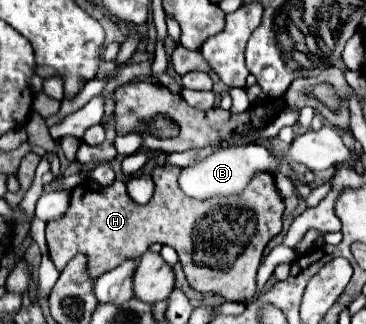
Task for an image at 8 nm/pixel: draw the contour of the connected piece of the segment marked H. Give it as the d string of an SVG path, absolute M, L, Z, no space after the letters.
M158 166L152 170L154 180L154 196L148 204L136 204L128 194L124 182L116 180L112 186L102 188L94 180L86 178L72 190L72 202L68 212L50 224L46 224L46 240L48 240L48 254L54 266L62 272L64 266L76 256L84 254L88 258L88 276L92 280L100 278L104 272L120 266L124 260L138 260L150 244L160 242L172 246L184 266L186 280L192 288L204 294L220 294L230 302L250 302L256 296L256 272L260 266L262 250L266 248L268 240L282 230L282 212L284 212L284 198L280 196L274 176L268 172L258 172L250 182L250 188L242 192L242 196L226 196L214 200L194 200L186 196L178 188L178 166Z

